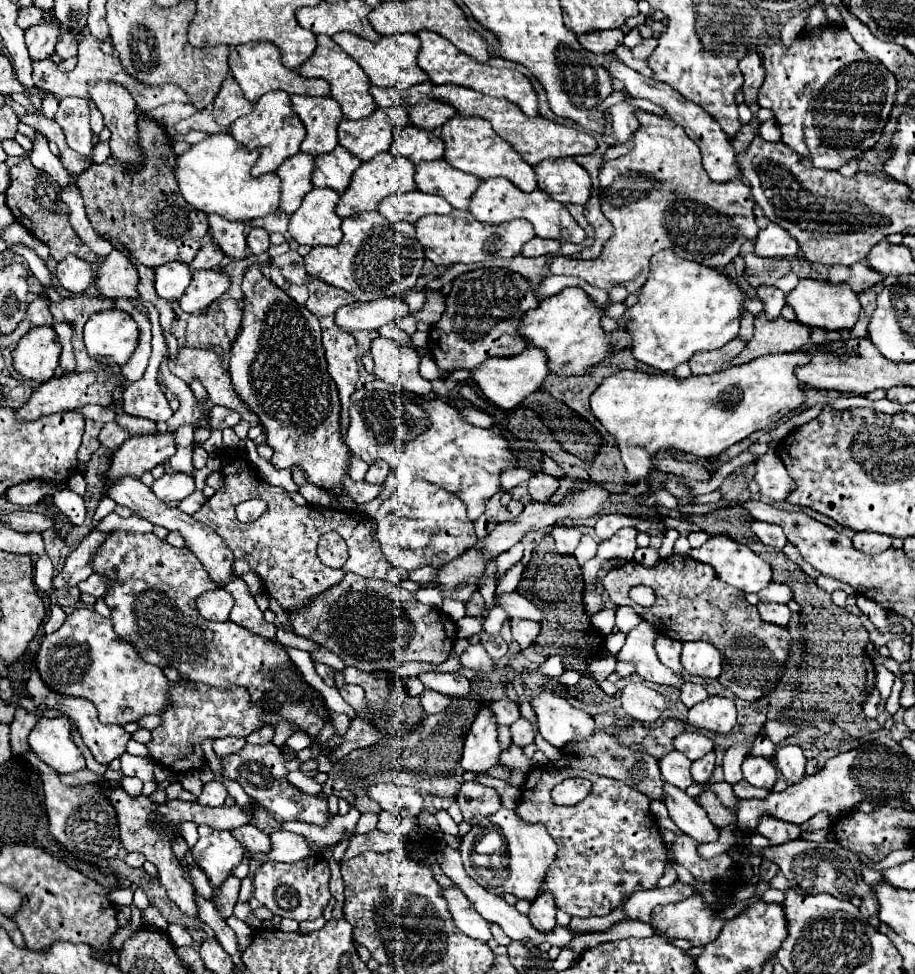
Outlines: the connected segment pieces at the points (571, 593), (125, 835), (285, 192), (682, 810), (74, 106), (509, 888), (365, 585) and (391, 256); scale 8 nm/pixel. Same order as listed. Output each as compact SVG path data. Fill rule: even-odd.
M535 555L533 561L527 563L523 573L523 585L519 591L531 593L533 601L545 611L545 619L539 621L541 631L535 639L535 651L543 657L559 655L563 659L565 671L579 671L583 675L583 657L579 657L579 631L587 629L591 619L585 615L583 607L583 577L581 567L573 555ZM527 583L527 585L525 585Z
M109 783L107 787L107 795L109 795L109 801L111 805L115 807L117 811L117 819L119 819L119 831L121 831L121 845L127 849L127 851L139 851L145 855L147 861L151 861L157 871L159 871L159 877L161 877L161 885L165 887L167 891L167 897L187 915L187 917L197 917L197 903L195 903L195 891L193 891L193 885L185 879L183 875L183 869L179 867L179 861L177 857L173 855L171 851L171 837L173 835L181 835L179 833L179 823L181 821L193 821L197 825L209 825L211 829L225 829L225 831L233 831L241 825L247 825L251 823L253 819L253 807L257 803L251 803L249 809L241 809L239 805L233 805L233 807L227 807L227 805L221 805L221 807L201 807L197 801L195 803L187 803L187 801L169 801L165 805L157 805L153 803L149 797L137 797L137 799L131 799L117 783Z
M297 153L277 169L277 175L281 179L281 201L279 201L281 213L293 215L299 209L303 197L313 189L311 165L315 165L313 157L305 157L305 153Z
M665 783L665 793L667 793L665 805L669 809L669 817L677 823L677 827L683 833L687 833L699 843L711 843L719 839L719 827L711 823L705 809L699 807L693 797L667 783Z
M81 97L61 99L59 111L55 115L55 121L61 125L65 133L67 145L81 155L89 155L93 147L91 127L89 127L89 103L91 99L81 99Z
M501 807L495 815L485 819L485 823L471 827L461 839L459 851L467 875L489 893L511 893L517 899L535 901L549 865L555 861L557 845L543 825L527 825L515 811Z
M347 573L341 583L321 593L303 611L289 611L297 635L339 655L345 665L361 671L397 671L405 661L439 665L455 645L455 623L439 609L427 607L413 593L389 581Z
M377 211L359 213L343 219L343 239L335 247L313 247L305 257L305 271L327 285L351 293L357 301L375 301L403 295L415 287L423 271L423 247L415 241L411 223L391 223Z

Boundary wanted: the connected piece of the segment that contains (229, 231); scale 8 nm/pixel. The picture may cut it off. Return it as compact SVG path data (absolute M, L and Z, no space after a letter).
M209 217L209 227L211 227L211 237L213 241L221 247L221 251L239 261L247 257L247 243L245 243L245 227L243 223L233 223L223 217Z

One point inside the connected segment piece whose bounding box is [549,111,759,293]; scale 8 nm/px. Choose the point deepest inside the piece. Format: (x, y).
(653, 196)

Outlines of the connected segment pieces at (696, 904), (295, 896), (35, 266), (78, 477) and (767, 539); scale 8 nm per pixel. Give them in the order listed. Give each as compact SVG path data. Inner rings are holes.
M701 893L689 897L687 901L655 909L651 913L651 925L669 937L687 939L695 947L715 941L723 927L721 919L717 919L717 913L701 899Z
M307 857L307 861L297 861L297 863L277 863L277 861L267 861L263 863L253 877L253 895L275 915L279 917L289 917L295 921L313 921L323 915L331 893L329 893L329 863L325 857Z
M13 245L11 251L17 253L17 255L21 255L21 257L27 261L29 271L43 283L43 287L51 287L51 277L53 277L53 275L51 275L49 269L45 267L45 261L43 261L33 249L23 247L23 245Z
M79 471L69 477L69 489L75 491L77 495L81 495L81 497L85 495L85 479L83 479L83 475Z
M753 521L753 523L751 523L751 529L753 529L753 533L759 537L759 541L765 543L765 545L771 545L771 547L783 549L785 543L787 543L787 539L783 537L783 531L781 531L779 525L775 525L775 523Z

